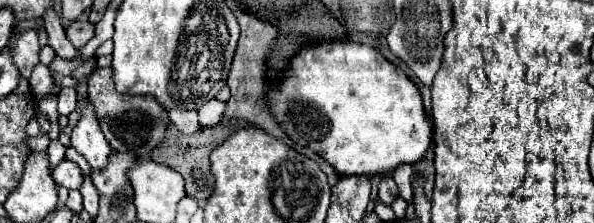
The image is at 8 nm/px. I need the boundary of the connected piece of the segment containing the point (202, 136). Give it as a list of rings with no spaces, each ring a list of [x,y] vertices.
[[[223,118],[219,124],[209,126],[209,128],[201,128],[195,134],[181,134],[173,124],[169,124],[169,130],[161,142],[161,146],[157,146],[157,150],[153,150],[151,158],[159,164],[165,164],[173,170],[177,170],[183,178],[185,178],[185,192],[187,196],[195,198],[197,202],[209,198],[209,194],[213,192],[213,176],[209,170],[209,154],[225,140],[229,138],[233,132],[237,132],[239,128],[247,126],[247,122],[237,122],[237,120],[227,120]]]

